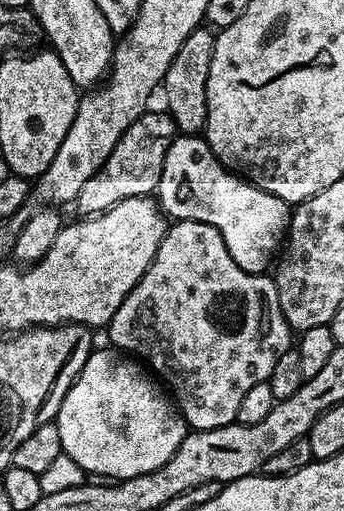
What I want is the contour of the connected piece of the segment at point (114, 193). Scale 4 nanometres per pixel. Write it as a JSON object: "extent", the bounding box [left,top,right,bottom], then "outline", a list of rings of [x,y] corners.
{"extent":[76,110,178,217],"outline":[[[147,110],[143,116],[136,118],[136,122],[132,122],[128,130],[124,130],[120,142],[116,142],[112,154],[108,154],[104,166],[96,170],[96,174],[92,174],[88,182],[84,182],[84,190],[80,190],[76,201],[76,208],[82,211],[79,213],[83,217],[92,216],[99,212],[107,212],[109,208],[130,198],[157,193],[168,146],[172,146],[177,135],[178,127],[165,110]]]}

